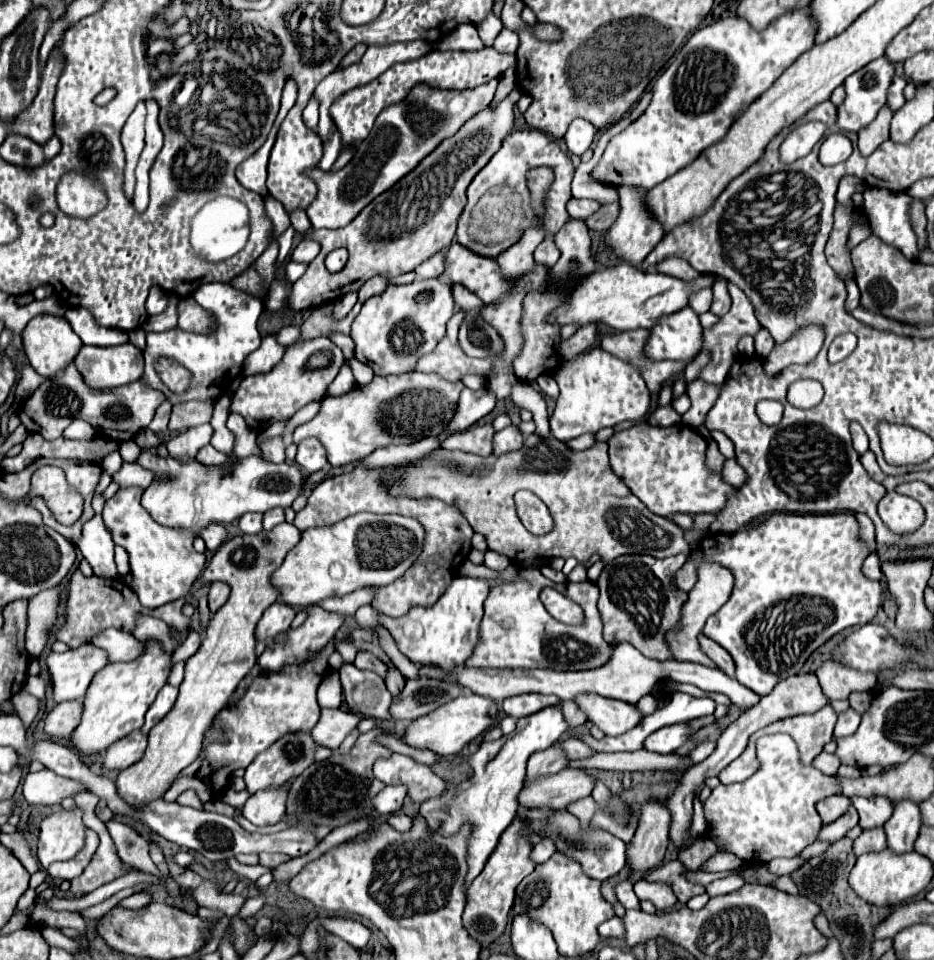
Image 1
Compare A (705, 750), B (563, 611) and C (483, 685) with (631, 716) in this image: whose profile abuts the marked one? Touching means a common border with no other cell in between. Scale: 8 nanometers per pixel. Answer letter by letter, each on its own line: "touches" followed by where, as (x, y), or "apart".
A: apart
B: apart
C: touches (605, 696)

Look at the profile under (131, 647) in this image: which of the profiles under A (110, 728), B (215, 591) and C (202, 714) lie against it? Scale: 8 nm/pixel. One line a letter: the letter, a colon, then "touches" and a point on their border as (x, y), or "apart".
A: touches (131, 660)
B: apart
C: apart

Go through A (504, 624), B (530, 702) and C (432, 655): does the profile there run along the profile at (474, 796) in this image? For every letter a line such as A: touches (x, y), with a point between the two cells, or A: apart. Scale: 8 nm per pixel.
A: apart
B: touches (538, 711)
C: apart

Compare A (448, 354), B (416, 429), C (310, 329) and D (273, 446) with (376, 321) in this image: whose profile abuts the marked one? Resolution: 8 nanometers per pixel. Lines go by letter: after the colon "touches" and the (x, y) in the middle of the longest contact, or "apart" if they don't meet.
A: touches (438, 341)
B: touches (394, 374)
C: touches (352, 322)
D: apart

